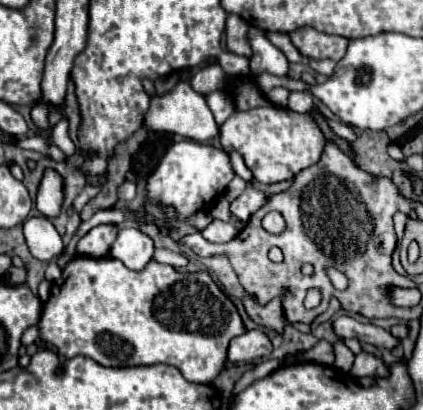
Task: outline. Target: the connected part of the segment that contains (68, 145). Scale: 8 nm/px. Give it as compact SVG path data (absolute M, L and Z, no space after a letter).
M62 118L62 120L54 126L54 130L52 130L52 142L54 142L64 154L74 154L76 146L74 146L74 142L70 142L70 136L68 136L68 120L66 120L66 118Z

